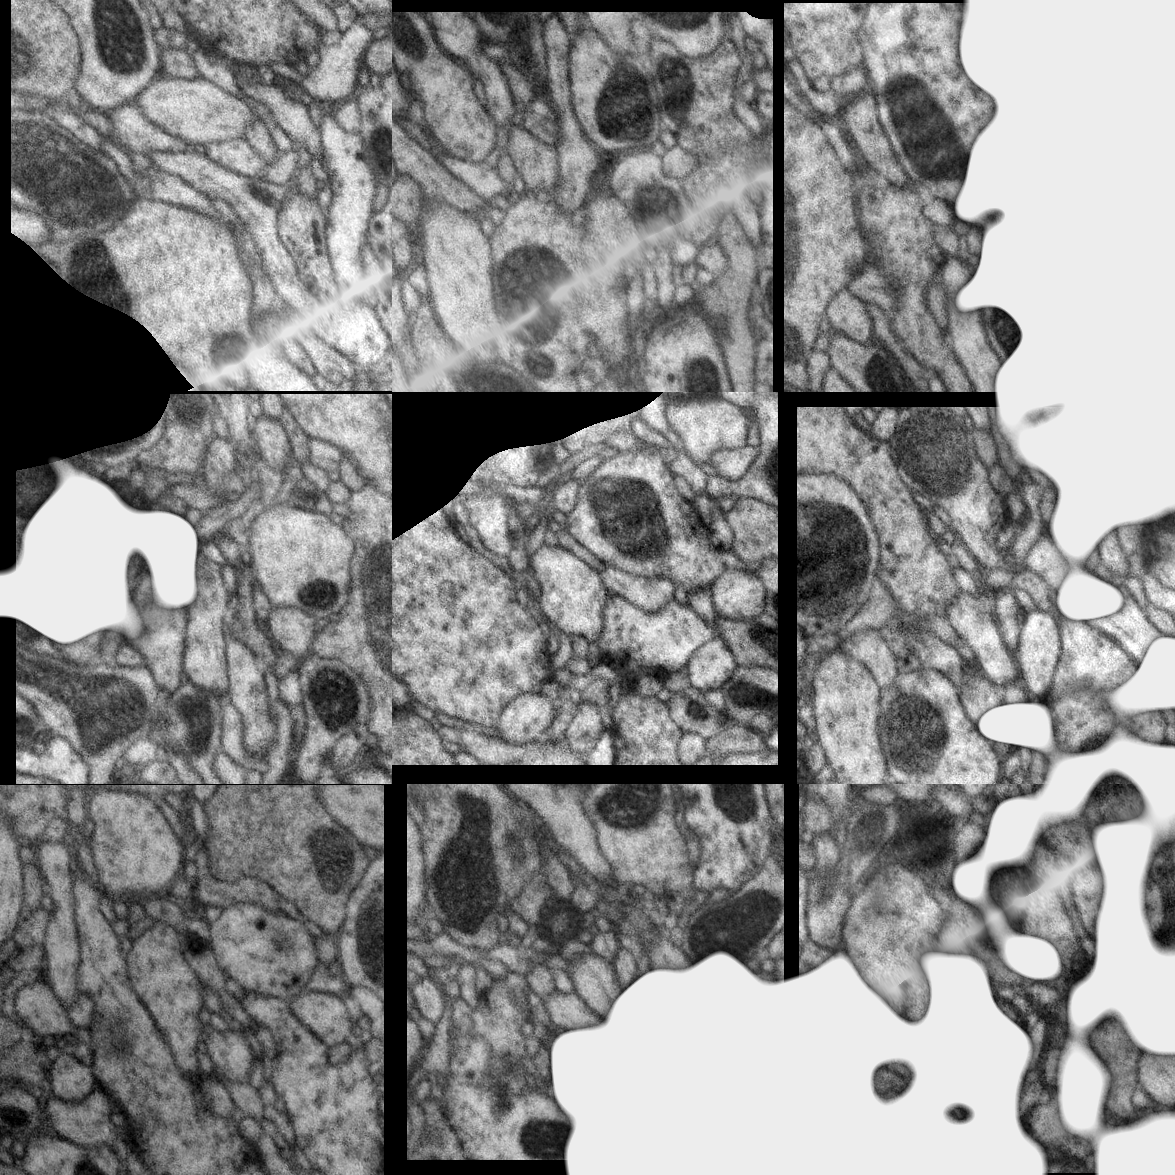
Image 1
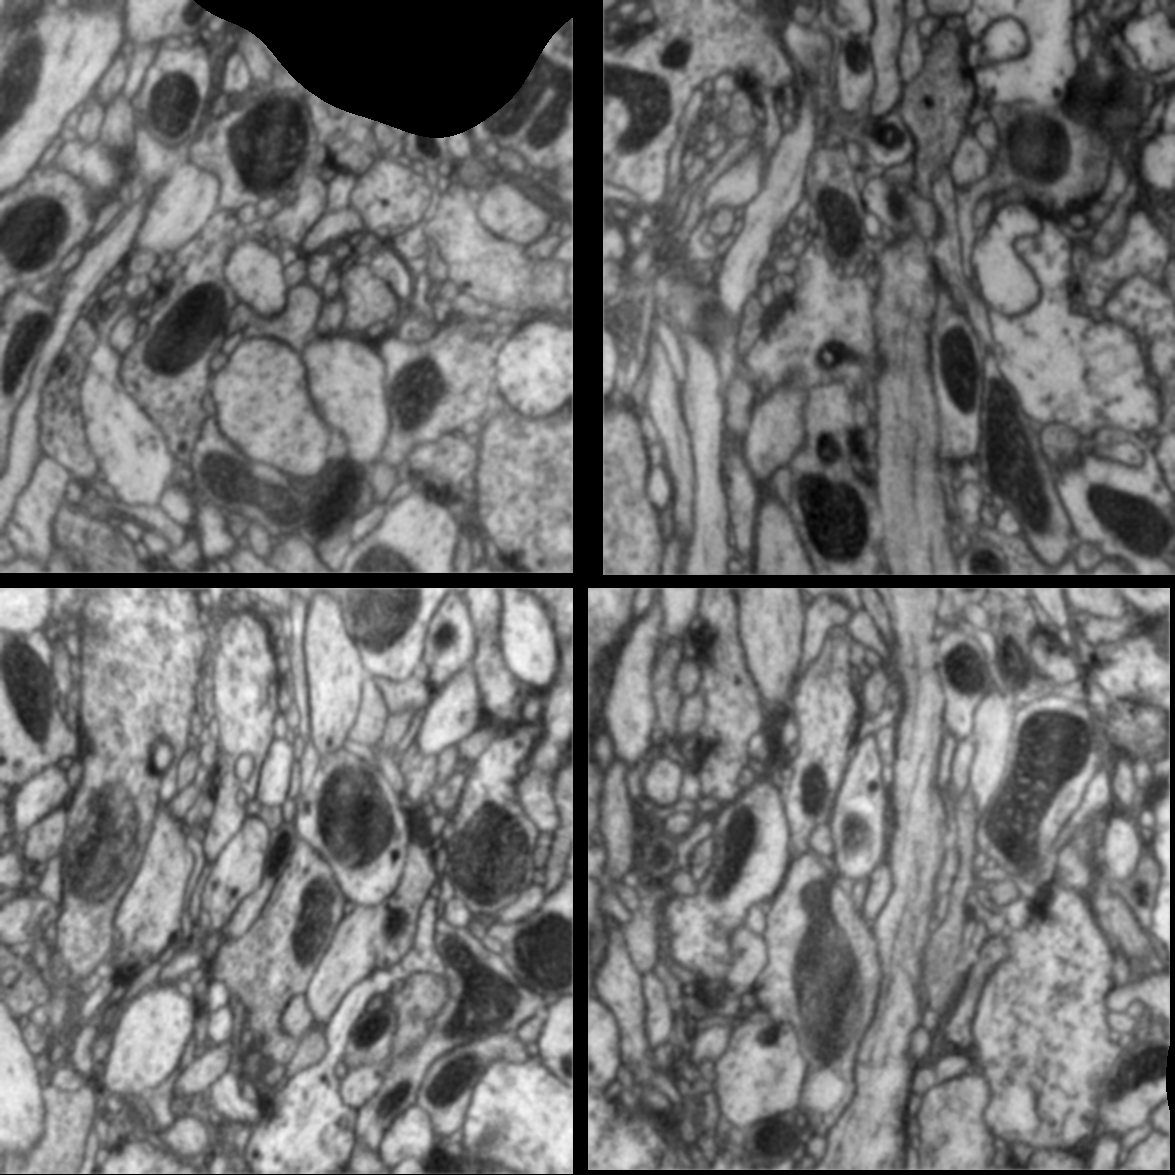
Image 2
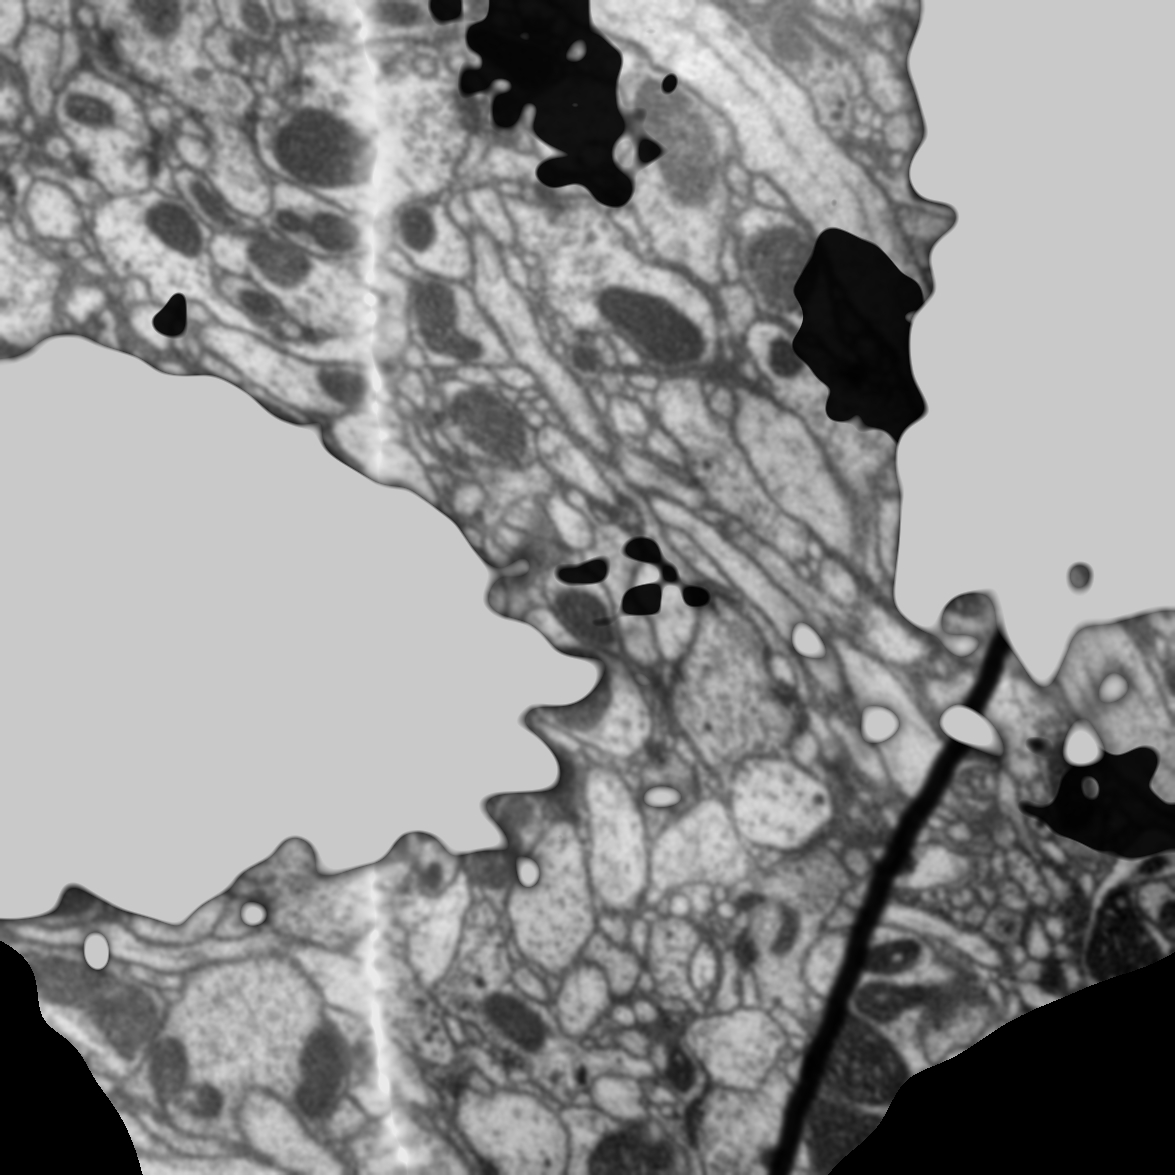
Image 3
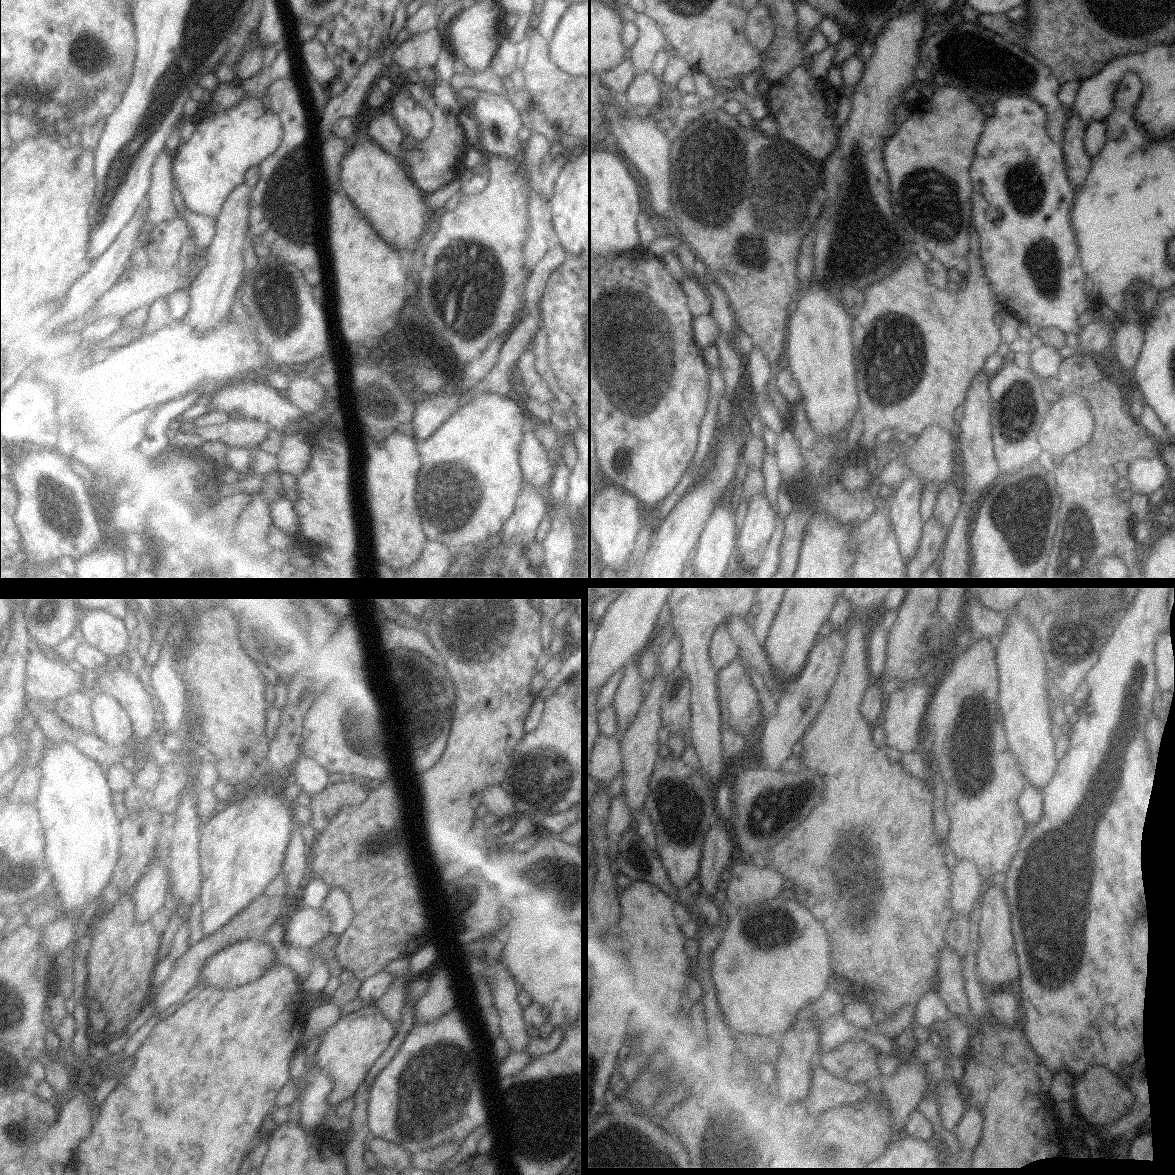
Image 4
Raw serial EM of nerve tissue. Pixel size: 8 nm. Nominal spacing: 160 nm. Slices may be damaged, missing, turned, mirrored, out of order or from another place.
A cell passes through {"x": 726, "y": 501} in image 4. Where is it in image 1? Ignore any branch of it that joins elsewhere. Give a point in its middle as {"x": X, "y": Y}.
{"x": 1112, "y": 555}

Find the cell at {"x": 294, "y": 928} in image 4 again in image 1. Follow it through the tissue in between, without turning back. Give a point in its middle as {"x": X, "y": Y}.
{"x": 583, "y": 736}

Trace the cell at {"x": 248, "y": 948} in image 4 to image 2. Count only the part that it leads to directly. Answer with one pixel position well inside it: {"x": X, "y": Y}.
{"x": 187, "y": 1135}

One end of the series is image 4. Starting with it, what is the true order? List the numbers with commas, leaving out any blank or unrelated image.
4, 1, 2, 3

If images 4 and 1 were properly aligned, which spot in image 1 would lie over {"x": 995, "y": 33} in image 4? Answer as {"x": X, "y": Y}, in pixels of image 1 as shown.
{"x": 751, "y": 955}

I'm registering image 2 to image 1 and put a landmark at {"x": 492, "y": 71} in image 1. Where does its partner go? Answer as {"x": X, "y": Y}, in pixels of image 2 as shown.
{"x": 874, "y": 758}

